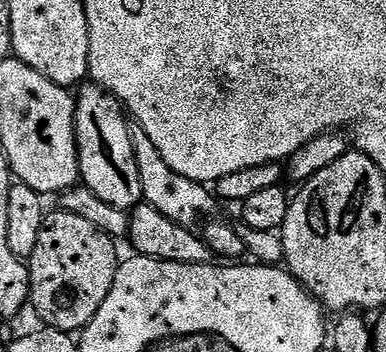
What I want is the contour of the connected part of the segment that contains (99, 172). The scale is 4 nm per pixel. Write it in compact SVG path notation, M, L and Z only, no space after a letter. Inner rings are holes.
M83 83L74 102L74 129L78 139L78 174L85 188L117 208L133 210L143 203L132 124L123 104L98 84Z

